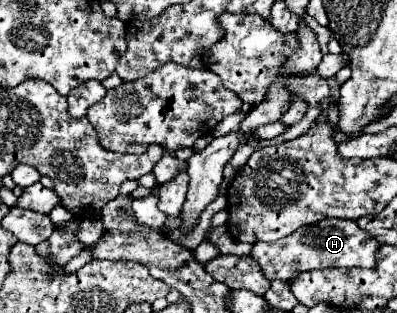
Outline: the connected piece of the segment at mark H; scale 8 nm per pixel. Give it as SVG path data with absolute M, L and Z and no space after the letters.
M324 218L322 222L302 226L294 234L280 238L276 242L256 242L252 256L262 266L266 278L280 278L292 282L300 272L308 270L322 270L332 266L370 268L376 264L378 248L380 244L376 242L376 238L370 238L370 234L366 234L366 230L358 226L358 222L342 218Z

